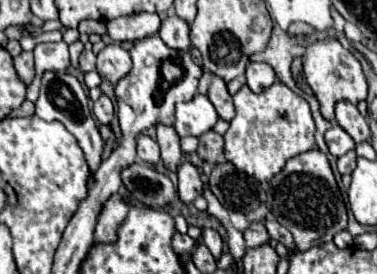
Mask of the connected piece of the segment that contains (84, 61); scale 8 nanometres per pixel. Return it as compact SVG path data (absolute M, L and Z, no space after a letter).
M83 50L81 56L79 56L79 66L83 72L89 72L89 70L95 70L95 54L93 50Z

